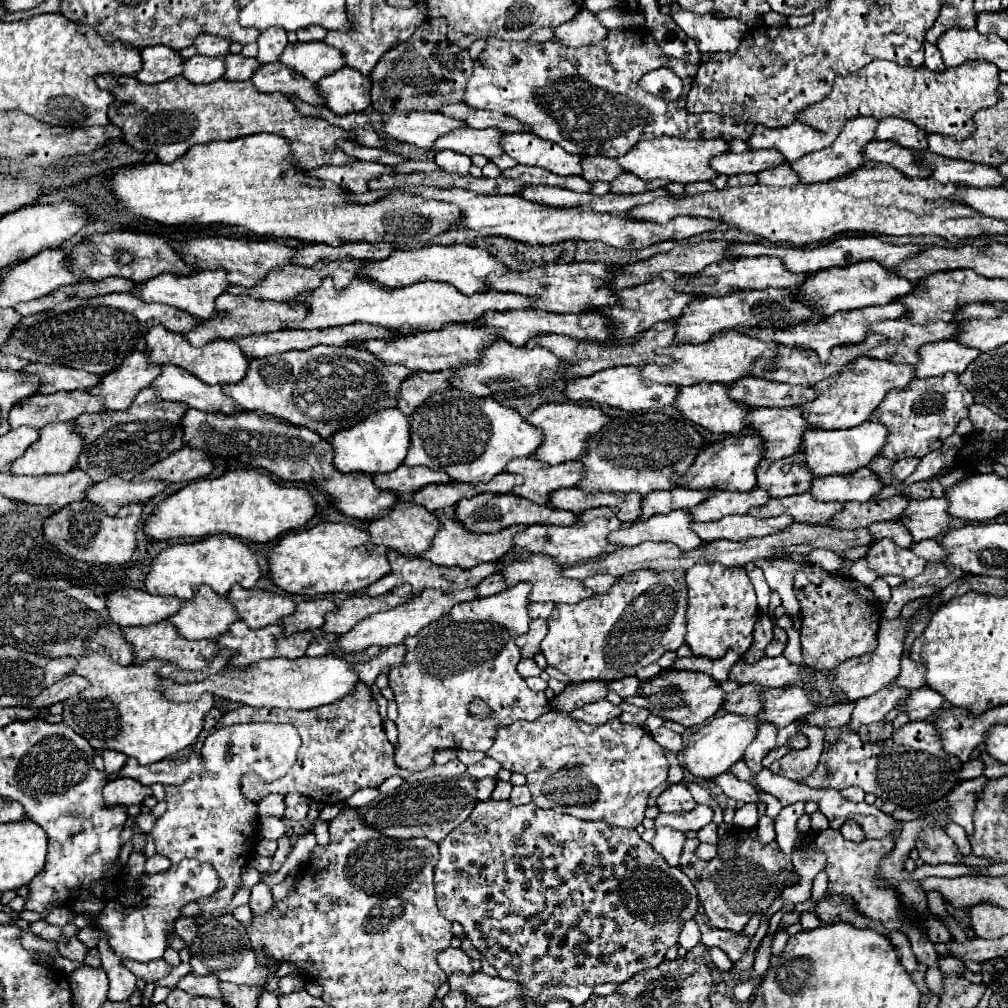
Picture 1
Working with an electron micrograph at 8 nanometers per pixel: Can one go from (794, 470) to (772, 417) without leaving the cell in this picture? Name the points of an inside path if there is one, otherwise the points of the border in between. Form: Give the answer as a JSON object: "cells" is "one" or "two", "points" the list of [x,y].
{"cells":"two","points":[[763,457],[767,459],[767,461],[781,460],[787,458],[788,456],[793,456],[794,454],[796,454],[796,452],[802,451]]}

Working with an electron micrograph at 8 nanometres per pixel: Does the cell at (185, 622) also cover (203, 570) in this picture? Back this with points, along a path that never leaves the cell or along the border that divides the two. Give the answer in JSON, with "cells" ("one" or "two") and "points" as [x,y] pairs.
{"cells":"two","points":[[182,602],[191,600],[195,587],[199,587],[199,585],[209,586],[216,594],[227,597]]}

